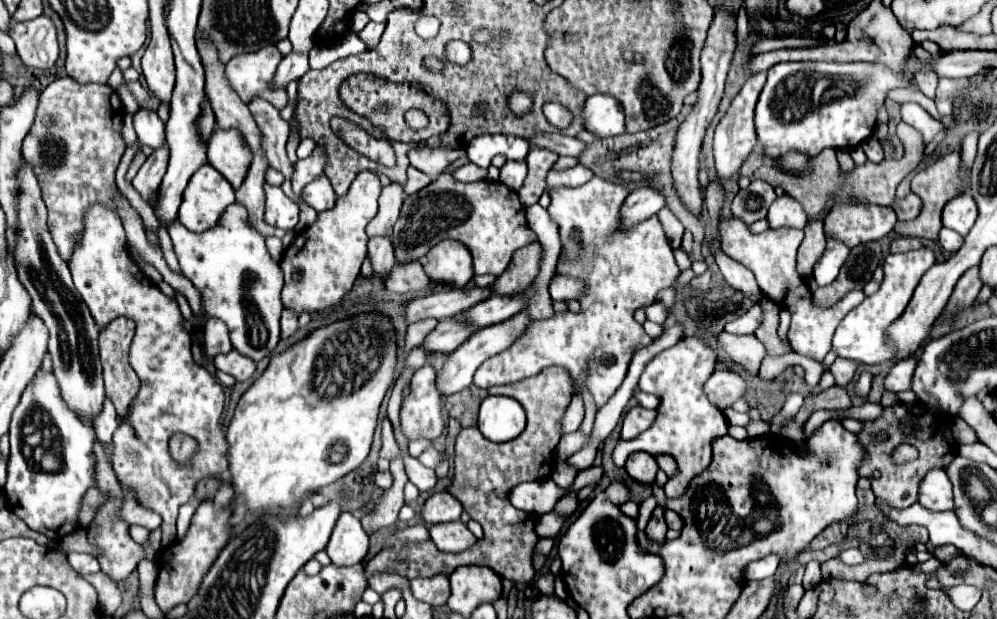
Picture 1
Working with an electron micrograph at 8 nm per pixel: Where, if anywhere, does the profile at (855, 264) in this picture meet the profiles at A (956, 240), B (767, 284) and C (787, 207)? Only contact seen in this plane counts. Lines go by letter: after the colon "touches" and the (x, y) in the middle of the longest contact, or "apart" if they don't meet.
A: apart
B: touches (835, 303)
C: apart

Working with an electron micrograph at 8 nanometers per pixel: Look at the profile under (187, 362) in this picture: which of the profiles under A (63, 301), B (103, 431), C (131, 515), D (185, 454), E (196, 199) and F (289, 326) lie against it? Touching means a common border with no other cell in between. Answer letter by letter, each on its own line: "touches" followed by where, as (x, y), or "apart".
A: touches (83, 299)
B: touches (112, 436)
C: touches (144, 505)
D: touches (173, 457)
E: apart
F: apart

